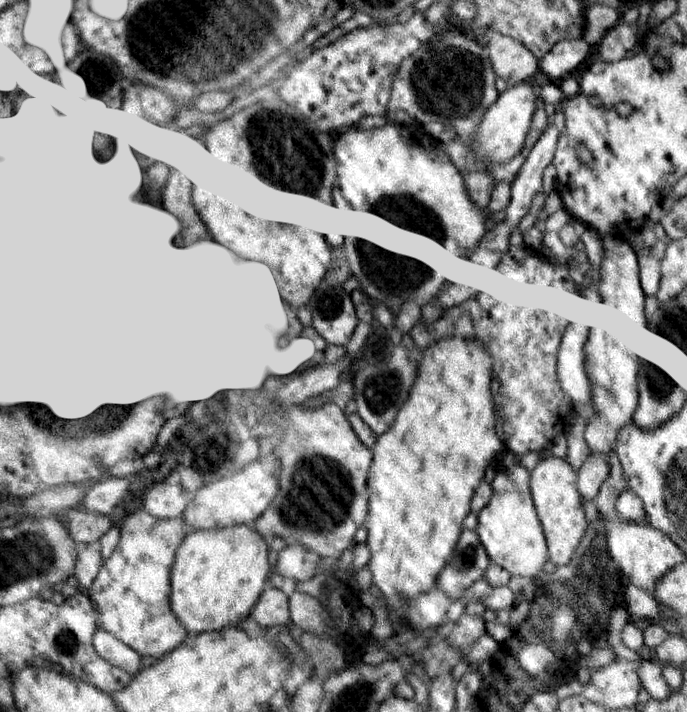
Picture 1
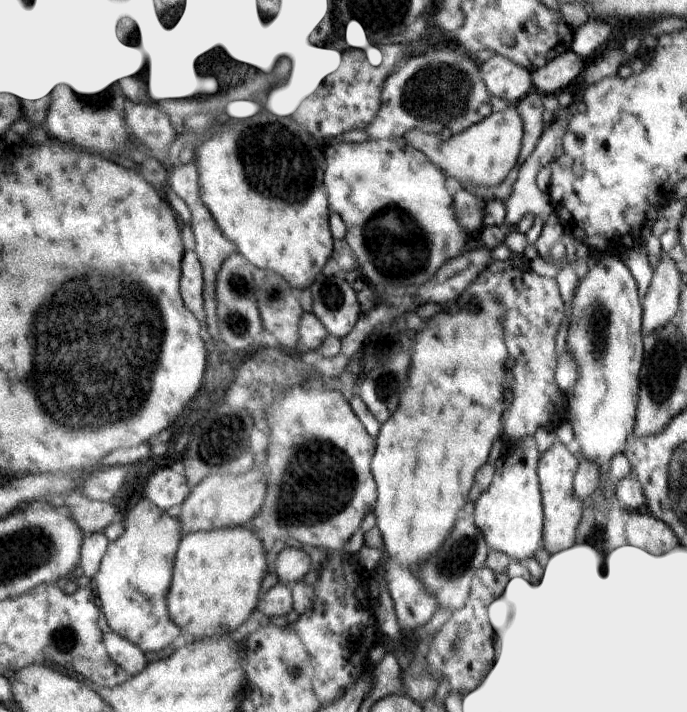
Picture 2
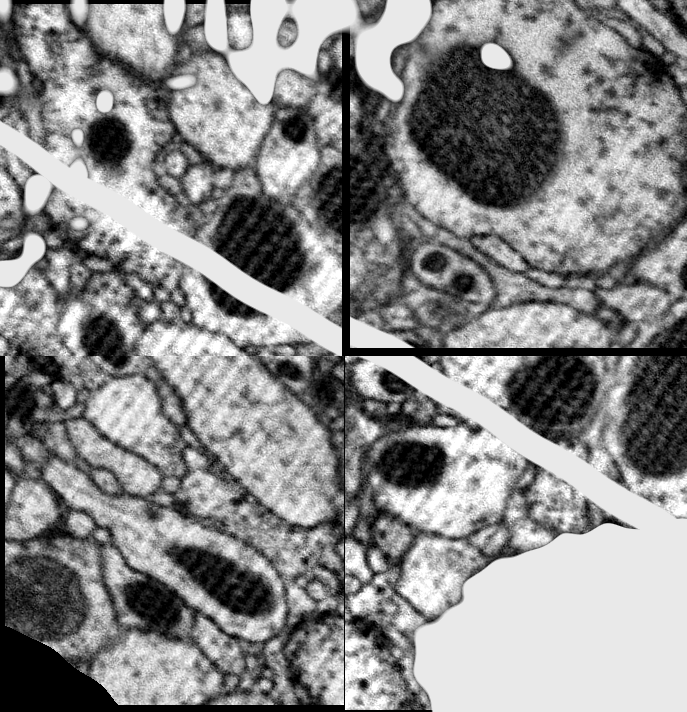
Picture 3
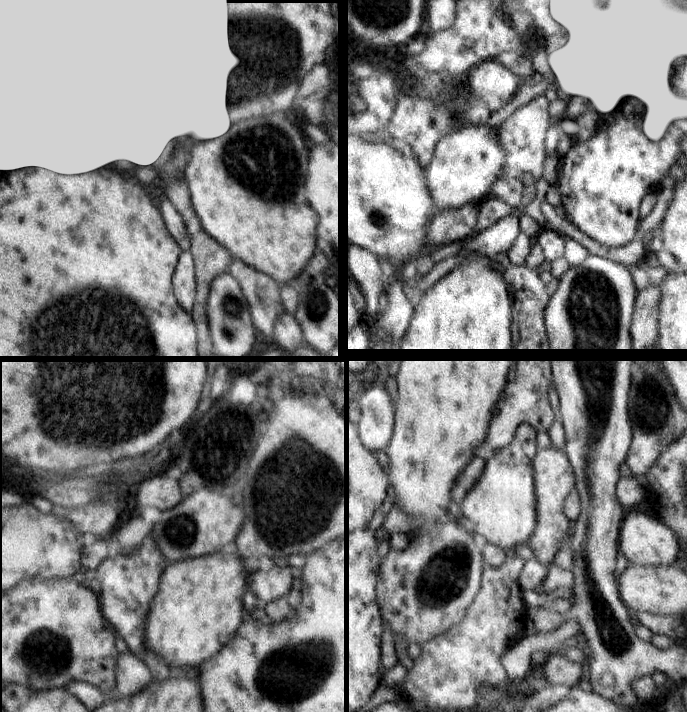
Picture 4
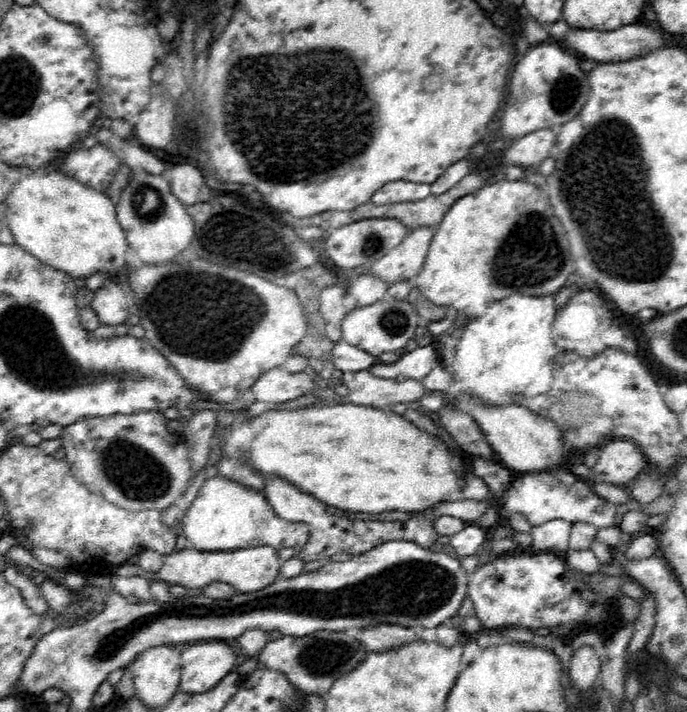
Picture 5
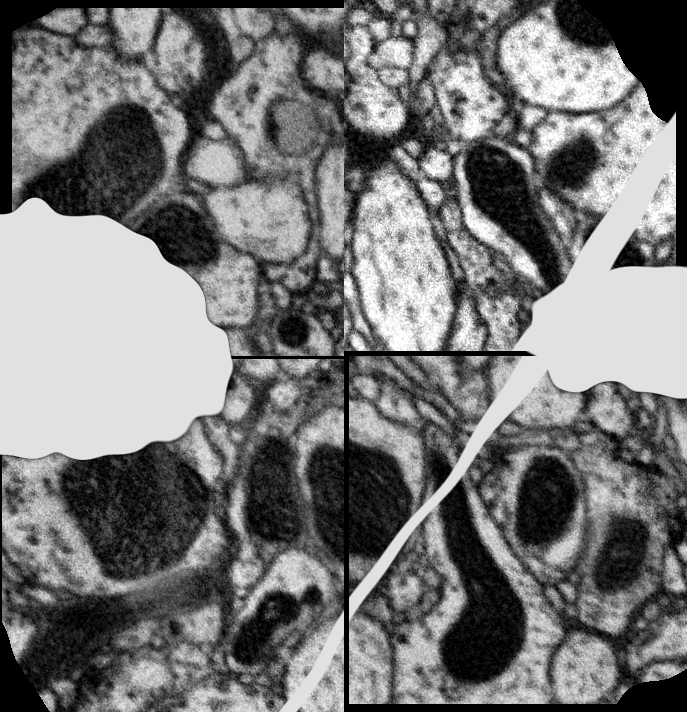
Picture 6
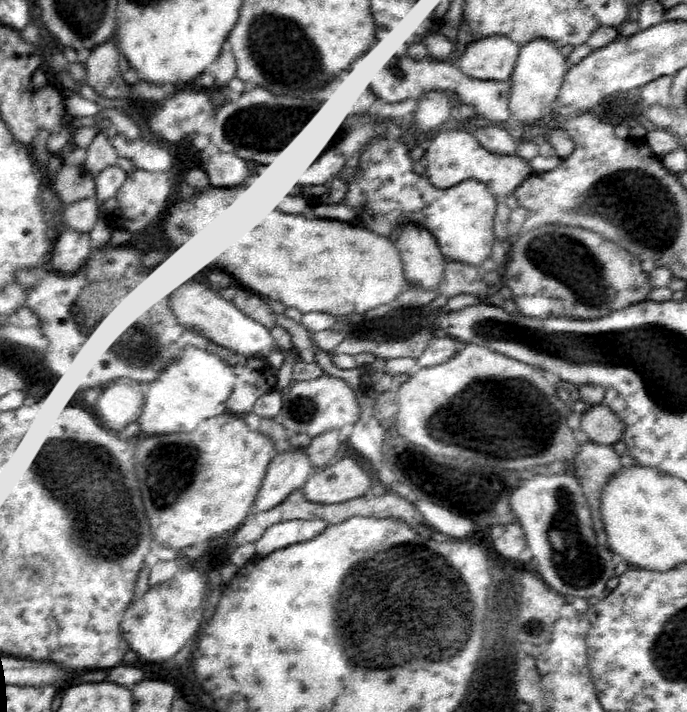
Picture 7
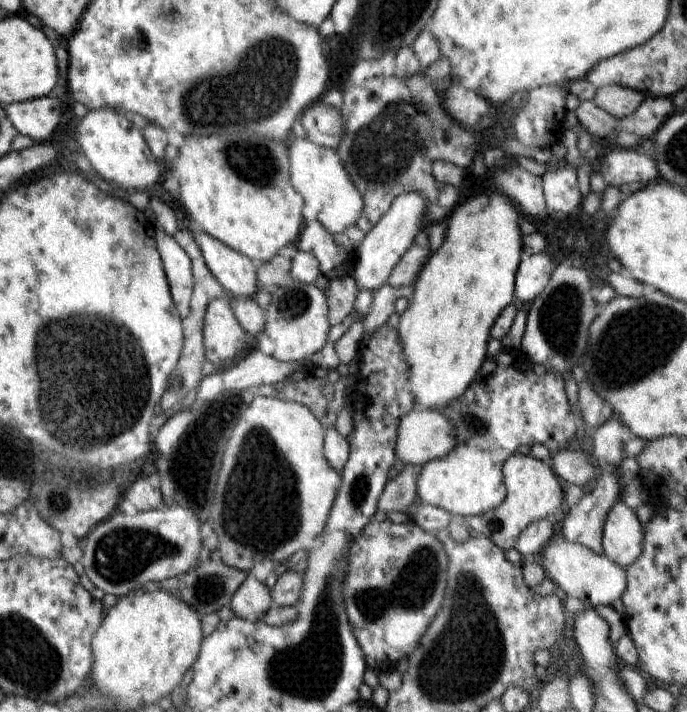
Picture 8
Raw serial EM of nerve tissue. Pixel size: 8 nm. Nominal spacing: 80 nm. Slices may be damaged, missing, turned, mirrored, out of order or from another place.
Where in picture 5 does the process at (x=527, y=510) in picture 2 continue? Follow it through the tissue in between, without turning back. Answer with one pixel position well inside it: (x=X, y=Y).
(x=226, y=516)

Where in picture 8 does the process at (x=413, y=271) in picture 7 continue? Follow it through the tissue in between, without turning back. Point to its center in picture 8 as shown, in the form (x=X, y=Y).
(x=422, y=436)

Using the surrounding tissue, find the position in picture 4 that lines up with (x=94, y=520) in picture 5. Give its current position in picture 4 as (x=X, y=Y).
(x=480, y=629)

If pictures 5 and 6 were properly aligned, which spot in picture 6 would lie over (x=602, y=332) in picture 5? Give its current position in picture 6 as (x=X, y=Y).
(x=216, y=134)

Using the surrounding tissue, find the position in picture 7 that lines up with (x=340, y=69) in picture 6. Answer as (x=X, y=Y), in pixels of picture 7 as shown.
(x=71, y=232)

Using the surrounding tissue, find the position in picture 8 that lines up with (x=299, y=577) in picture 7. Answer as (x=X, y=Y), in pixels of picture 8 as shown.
(x=137, y=278)

